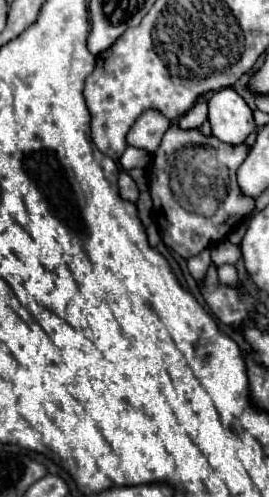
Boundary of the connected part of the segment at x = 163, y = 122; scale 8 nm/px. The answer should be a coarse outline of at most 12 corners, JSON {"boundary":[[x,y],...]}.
{"boundary":[[147,108],[127,134],[129,146],[153,154],[169,120]]}

